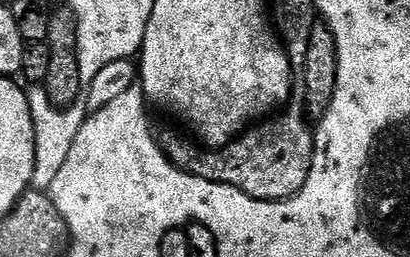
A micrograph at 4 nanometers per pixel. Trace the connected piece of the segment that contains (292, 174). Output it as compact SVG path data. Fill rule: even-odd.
M300 104L291 106L245 130L229 146L201 148L191 137L183 138L172 130L164 135L161 133L158 141L166 157L180 170L202 180L233 186L246 192L246 196L263 202L281 202L283 198L293 198L302 184L306 184L316 147L314 126L305 107Z

